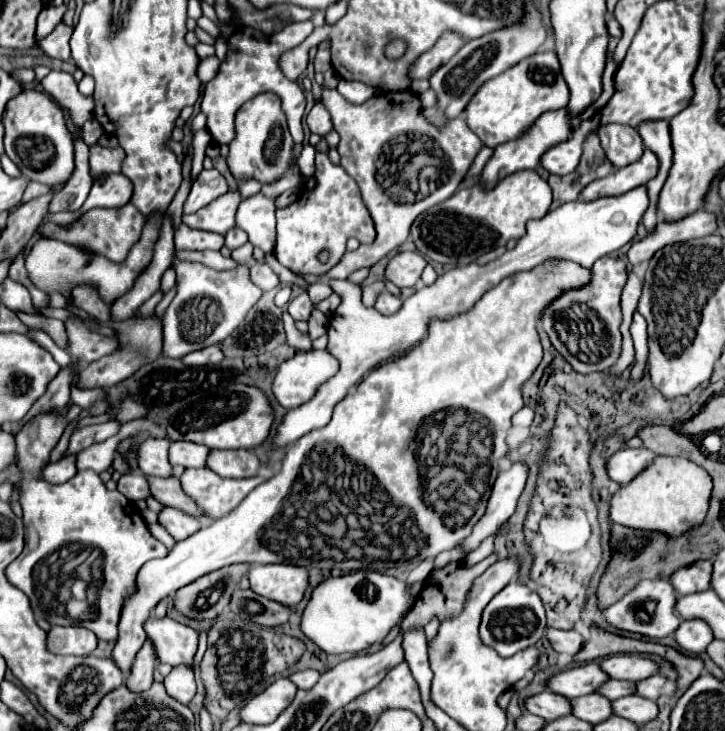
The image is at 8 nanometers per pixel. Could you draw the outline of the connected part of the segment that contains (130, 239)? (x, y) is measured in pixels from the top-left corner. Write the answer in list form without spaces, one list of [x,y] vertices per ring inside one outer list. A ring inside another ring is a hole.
[[[126,206],[126,208],[92,208],[88,212],[84,212],[76,222],[72,222],[70,226],[60,226],[56,222],[44,222],[40,226],[40,236],[46,238],[60,238],[68,244],[76,244],[82,246],[86,250],[92,250],[96,254],[104,254],[106,258],[114,260],[114,262],[122,262],[128,254],[128,250],[132,248],[132,244],[136,244],[140,240],[140,232],[144,228],[144,214],[140,214],[134,206]]]

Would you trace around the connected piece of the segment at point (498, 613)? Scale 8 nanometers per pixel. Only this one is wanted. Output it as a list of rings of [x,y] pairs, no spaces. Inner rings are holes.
[[[510,582],[504,590],[500,590],[482,614],[480,638],[486,646],[494,648],[500,656],[512,656],[518,650],[524,650],[536,644],[544,636],[546,628],[546,612],[542,600],[536,598],[536,592],[520,582]]]

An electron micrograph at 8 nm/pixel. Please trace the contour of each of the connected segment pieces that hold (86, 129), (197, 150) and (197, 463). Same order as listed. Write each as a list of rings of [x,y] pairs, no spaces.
[[[94,118],[88,120],[88,122],[82,126],[82,138],[84,138],[86,144],[94,144],[94,142],[98,142],[98,138],[100,138],[102,134],[104,134],[104,130],[102,130],[100,124],[94,122]]]
[[[200,130],[193,137],[194,156],[192,161],[192,182],[196,180],[196,176],[203,170],[203,160],[205,158],[206,146],[212,142],[212,136],[208,134],[208,130]]]
[[[172,442],[170,444],[170,462],[172,466],[182,464],[186,468],[204,468],[208,460],[208,446],[192,442]]]

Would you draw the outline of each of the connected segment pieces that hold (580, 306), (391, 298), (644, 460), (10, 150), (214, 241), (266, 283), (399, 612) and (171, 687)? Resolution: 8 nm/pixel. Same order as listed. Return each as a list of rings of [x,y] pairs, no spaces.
[[[604,256],[592,266],[594,278],[580,290],[570,290],[554,300],[542,314],[542,328],[548,332],[552,346],[580,374],[606,372],[620,356],[622,314],[620,294],[628,278],[626,264],[620,258]]]
[[[382,292],[378,296],[376,304],[374,304],[374,308],[378,312],[382,312],[382,314],[394,314],[394,312],[400,310],[400,306],[402,306],[402,298],[398,298],[398,296],[390,294],[390,292]]]
[[[624,448],[608,460],[608,476],[618,484],[628,484],[630,478],[640,474],[640,470],[644,470],[644,466],[650,466],[652,458],[656,458],[656,456],[658,454],[654,454],[648,448],[636,448],[636,450]]]
[[[34,88],[22,90],[6,104],[2,124],[6,154],[22,170],[24,178],[46,186],[66,182],[70,178],[74,170],[72,134],[64,126],[64,110],[46,92],[38,92]]]
[[[182,224],[178,234],[174,234],[174,244],[178,250],[220,250],[224,246],[224,236],[214,232],[200,232]]]
[[[254,264],[250,268],[250,278],[252,278],[252,282],[256,282],[256,286],[262,286],[262,290],[272,290],[274,286],[280,284],[278,276],[266,264]]]
[[[352,572],[338,578],[324,580],[314,588],[312,598],[302,614],[302,632],[328,654],[362,652],[376,642],[382,642],[390,630],[412,610],[414,596],[422,584],[408,588],[406,582],[378,574],[378,572]]]
[[[176,666],[176,668],[172,668],[172,672],[164,678],[164,688],[178,702],[190,704],[190,700],[196,694],[194,668],[192,666]]]

